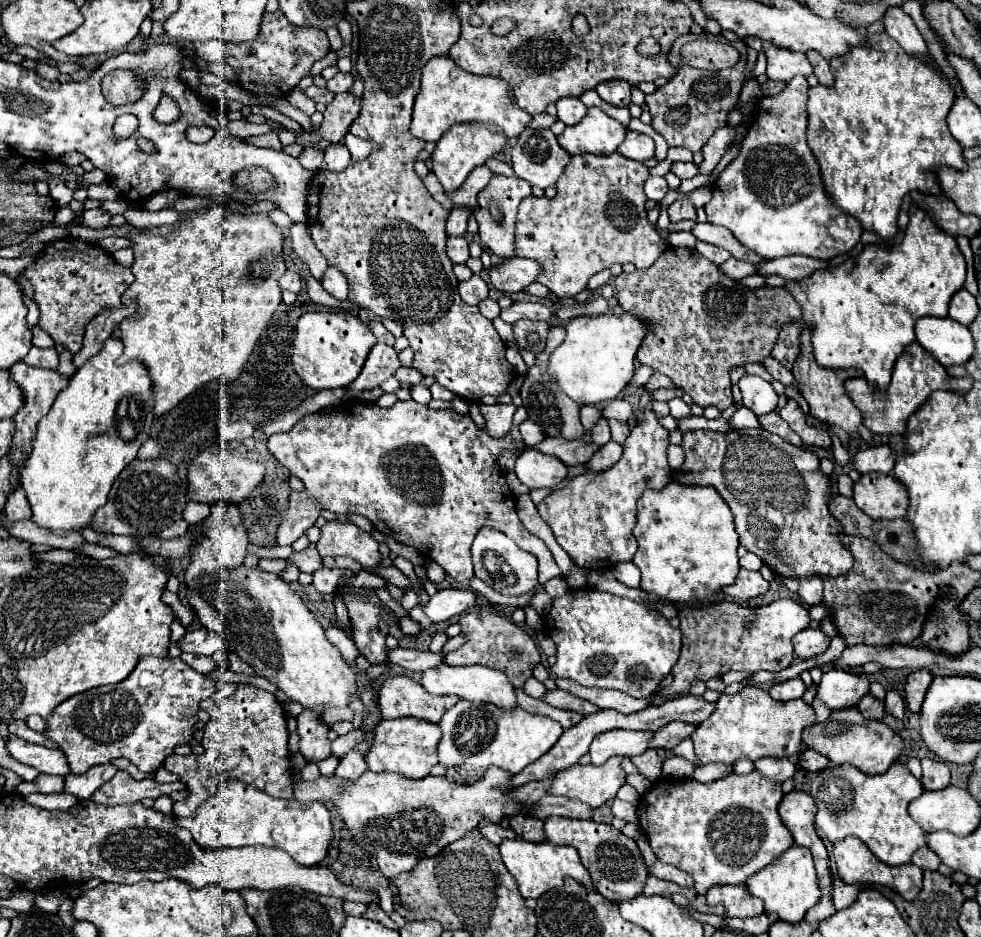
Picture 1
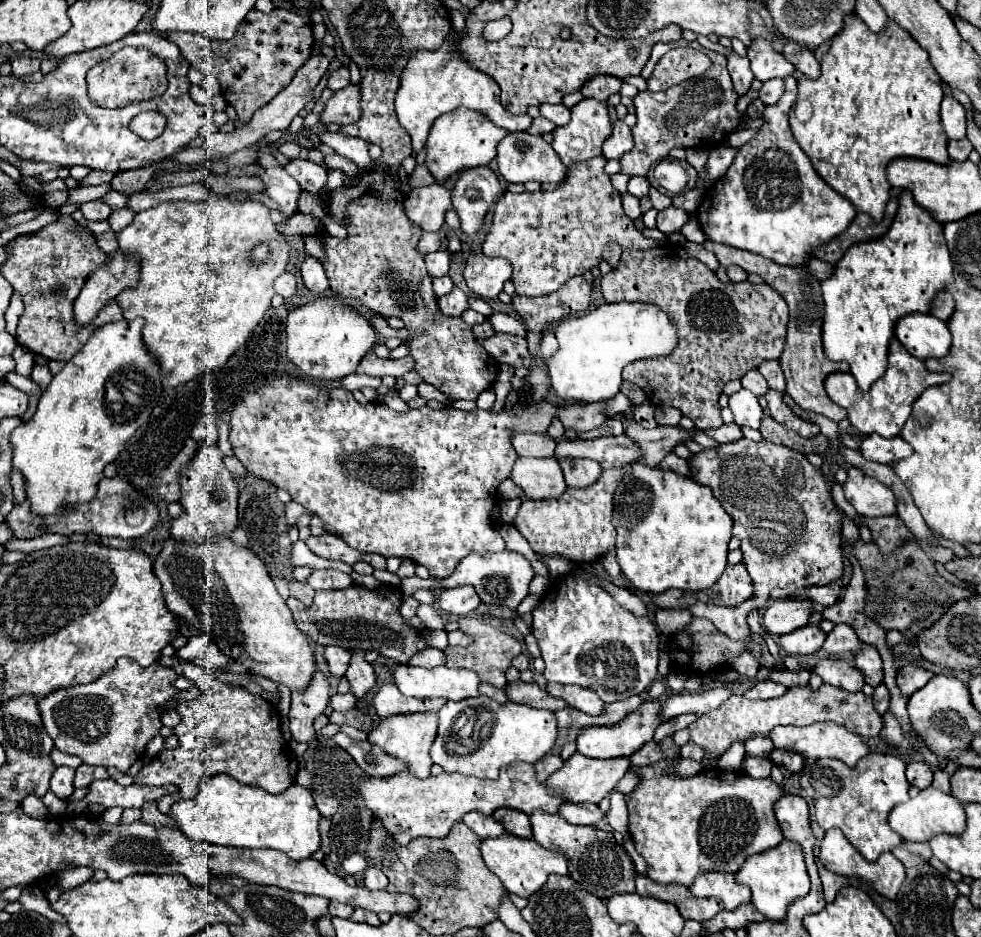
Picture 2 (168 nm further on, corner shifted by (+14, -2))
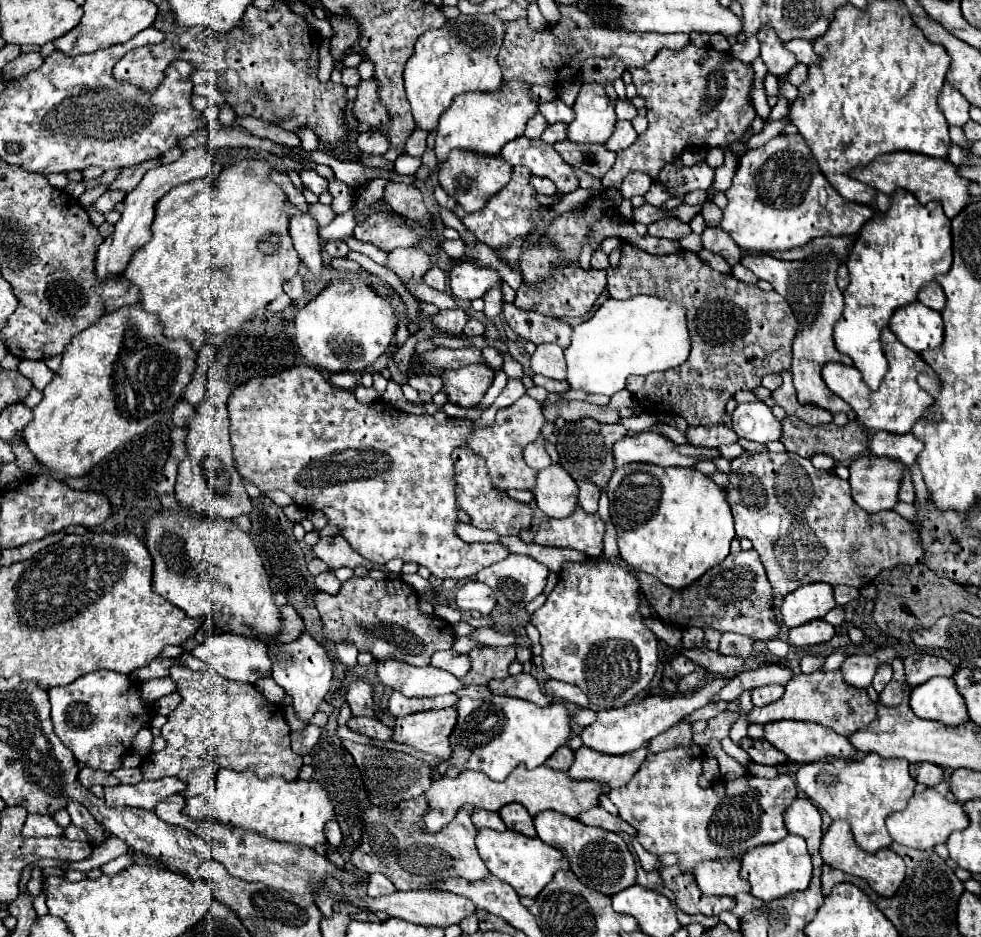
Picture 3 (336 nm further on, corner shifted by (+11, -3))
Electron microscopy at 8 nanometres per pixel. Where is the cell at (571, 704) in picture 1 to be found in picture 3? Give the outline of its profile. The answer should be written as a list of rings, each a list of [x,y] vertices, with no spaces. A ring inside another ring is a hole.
[[[524,672],[518,676],[492,680],[492,682],[488,682],[488,688],[492,694],[522,698],[522,700],[528,700],[536,706],[548,706],[550,704],[550,698],[540,690],[538,682],[530,674],[524,674]]]

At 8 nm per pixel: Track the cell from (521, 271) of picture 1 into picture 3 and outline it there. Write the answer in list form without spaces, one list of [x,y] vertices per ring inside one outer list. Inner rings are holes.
[[[458,264],[450,270],[448,274],[450,278],[450,290],[456,298],[462,300],[476,300],[482,298],[486,290],[490,290],[492,286],[500,284],[502,278],[496,270],[492,268],[478,268],[474,264]]]

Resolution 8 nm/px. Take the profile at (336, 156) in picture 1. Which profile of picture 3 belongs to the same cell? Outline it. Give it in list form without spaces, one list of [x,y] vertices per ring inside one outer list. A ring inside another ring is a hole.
[[[302,170],[300,172],[300,178],[302,178],[302,184],[304,184],[304,188],[308,188],[312,194],[316,194],[316,196],[320,196],[322,192],[326,192],[328,190],[328,180],[326,178],[322,178],[318,172],[314,172],[314,170]]]

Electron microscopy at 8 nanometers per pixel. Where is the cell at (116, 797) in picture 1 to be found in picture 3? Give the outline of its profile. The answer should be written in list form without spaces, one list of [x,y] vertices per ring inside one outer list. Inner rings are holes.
[[[162,778],[162,780],[154,780],[154,782],[138,782],[132,786],[112,786],[112,788],[104,788],[104,800],[108,806],[130,806],[130,808],[144,808],[144,810],[152,810],[156,806],[156,802],[178,794],[186,788],[186,784],[178,778]]]

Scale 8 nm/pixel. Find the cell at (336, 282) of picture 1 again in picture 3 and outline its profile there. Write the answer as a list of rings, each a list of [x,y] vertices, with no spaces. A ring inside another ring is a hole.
[[[294,214],[290,218],[290,236],[300,260],[312,274],[322,272],[322,244],[318,238],[318,222],[308,214]]]

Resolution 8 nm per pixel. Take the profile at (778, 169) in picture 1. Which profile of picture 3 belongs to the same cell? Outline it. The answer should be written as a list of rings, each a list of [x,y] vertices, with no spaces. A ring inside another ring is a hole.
[[[800,134],[796,136],[776,136],[766,142],[762,148],[746,152],[740,162],[732,186],[726,190],[728,206],[720,228],[732,236],[732,240],[742,250],[790,250],[804,246],[818,236],[856,236],[866,220],[874,216],[874,210],[864,204],[856,204],[842,198],[828,182],[822,170],[818,168],[816,158],[806,146]]]

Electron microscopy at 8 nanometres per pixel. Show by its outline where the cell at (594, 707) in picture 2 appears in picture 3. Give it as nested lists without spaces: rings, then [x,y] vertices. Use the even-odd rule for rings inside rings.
[[[548,680],[544,690],[546,690],[548,696],[552,696],[556,700],[572,702],[572,704],[582,706],[582,708],[588,706],[588,698],[586,698],[586,694],[578,686],[572,686],[572,684],[566,684],[566,682],[558,682],[558,680]]]

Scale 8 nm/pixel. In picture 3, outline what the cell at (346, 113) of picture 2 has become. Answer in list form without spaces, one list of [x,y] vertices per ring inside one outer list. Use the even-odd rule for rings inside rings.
[[[374,78],[362,80],[358,84],[358,96],[354,100],[354,114],[360,122],[370,124],[372,128],[390,124],[390,112],[378,96],[378,82]]]

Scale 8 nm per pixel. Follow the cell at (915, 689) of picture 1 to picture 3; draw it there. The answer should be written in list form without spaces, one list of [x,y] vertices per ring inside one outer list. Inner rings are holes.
[[[918,652],[918,654],[904,658],[904,668],[906,668],[906,682],[910,688],[928,682],[934,676],[948,676],[950,678],[956,670],[948,660],[926,654],[926,652]]]

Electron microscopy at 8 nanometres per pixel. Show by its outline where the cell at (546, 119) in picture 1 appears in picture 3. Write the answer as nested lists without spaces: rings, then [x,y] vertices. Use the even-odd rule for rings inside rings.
[[[562,122],[548,126],[548,128],[546,128],[546,132],[542,134],[542,140],[544,140],[544,142],[548,142],[548,144],[562,142],[562,140],[566,140],[566,128],[568,128],[568,124],[562,124]]]

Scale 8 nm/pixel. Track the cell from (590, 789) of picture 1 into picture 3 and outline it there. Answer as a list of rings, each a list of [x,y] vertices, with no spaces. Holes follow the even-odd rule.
[[[648,744],[630,754],[618,754],[618,756],[582,746],[580,750],[576,750],[576,760],[568,770],[568,776],[576,780],[586,780],[586,778],[600,780],[604,782],[602,790],[610,792],[612,788],[620,788],[630,782],[630,778],[638,772],[640,764],[644,762],[646,754],[648,754]]]

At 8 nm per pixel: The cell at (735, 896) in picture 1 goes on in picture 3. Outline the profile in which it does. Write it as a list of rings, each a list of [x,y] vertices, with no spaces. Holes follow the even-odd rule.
[[[704,860],[694,868],[696,882],[706,896],[736,896],[740,892],[750,892],[746,880],[738,876],[740,860]]]

